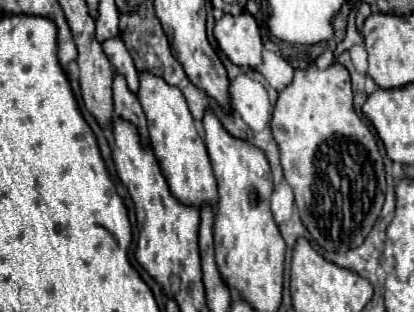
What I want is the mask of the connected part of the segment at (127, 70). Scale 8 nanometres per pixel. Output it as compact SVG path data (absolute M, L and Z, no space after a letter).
M108 39L102 43L104 47L104 53L108 57L108 61L112 63L112 67L126 77L126 83L128 83L128 89L132 93L138 93L138 73L136 73L136 67L132 63L132 57L130 53L126 51L124 43L120 39Z

